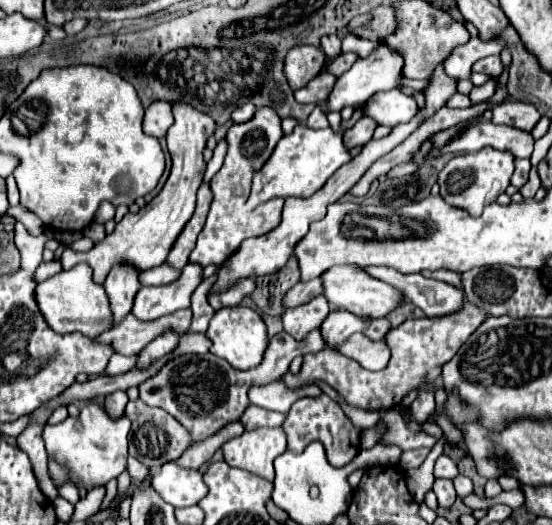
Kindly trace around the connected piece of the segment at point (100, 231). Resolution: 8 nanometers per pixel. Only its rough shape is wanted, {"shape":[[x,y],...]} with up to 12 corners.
{"shape":[[92,222],[82,233],[100,242],[106,236],[104,226]]}

